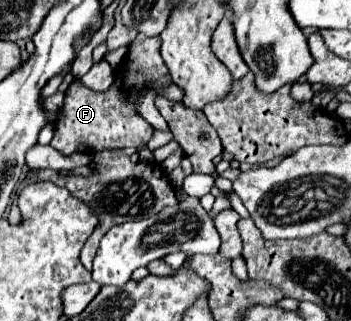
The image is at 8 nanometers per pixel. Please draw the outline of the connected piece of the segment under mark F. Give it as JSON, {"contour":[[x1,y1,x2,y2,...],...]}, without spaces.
{"contour":[[142,33,130,43,130,49,118,69,114,71,114,83,108,91,92,91,84,87,80,81,74,81,64,99,64,107,54,121,54,139,50,145,62,155,72,155,78,151,78,145,84,143,90,153,100,153,104,149,120,149,120,147,144,147,154,135,152,125,140,117,136,111,136,99,146,91,154,89,154,85,170,85,168,67,160,57,160,37,144,37]]}

